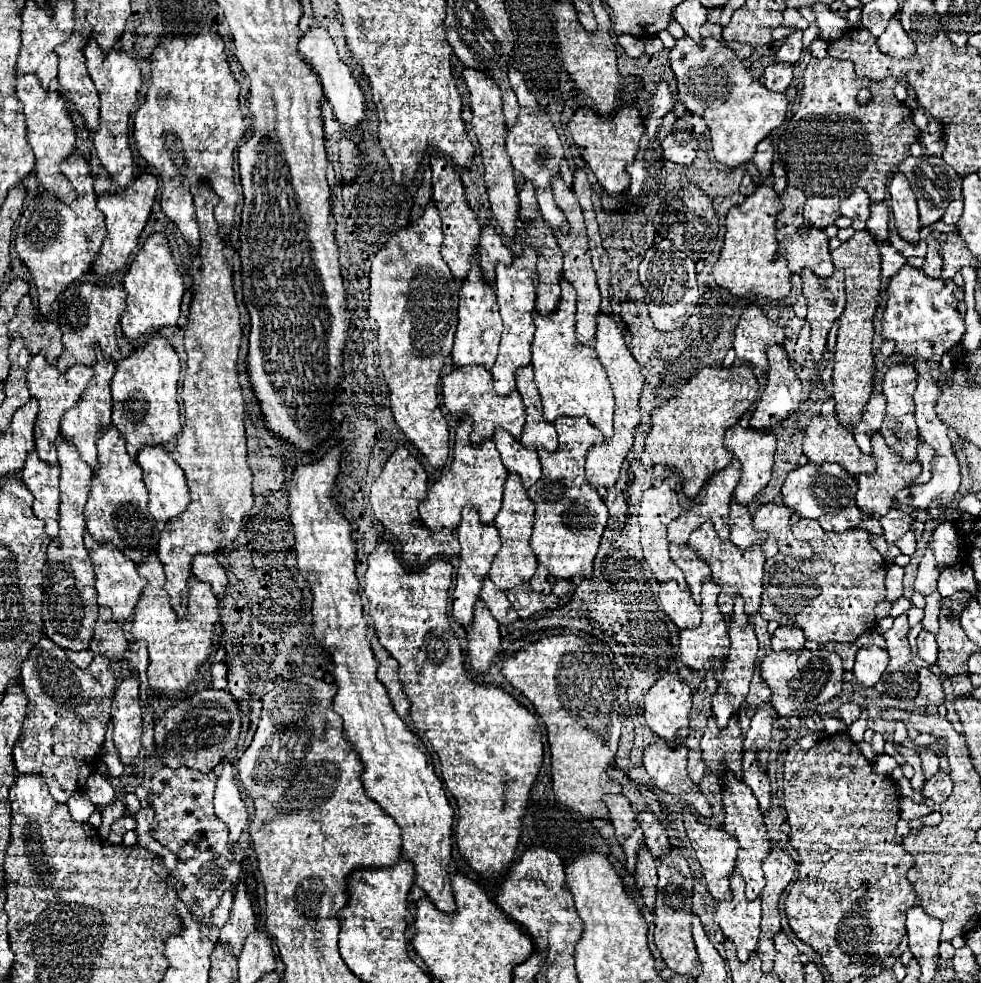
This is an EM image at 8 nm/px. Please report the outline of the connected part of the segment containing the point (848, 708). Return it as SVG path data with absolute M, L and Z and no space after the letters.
M844 703L840 709L838 709L838 713L840 713L840 719L846 723L846 725L852 725L858 717L860 717L860 705L856 705L856 703Z

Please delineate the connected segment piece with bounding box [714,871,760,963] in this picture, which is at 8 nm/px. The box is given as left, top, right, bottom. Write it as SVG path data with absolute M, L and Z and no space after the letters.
M738 871L730 875L732 901L722 901L716 907L714 921L722 927L724 935L734 941L738 959L744 963L748 955L756 949L760 937L760 901L746 899L744 895L744 879Z

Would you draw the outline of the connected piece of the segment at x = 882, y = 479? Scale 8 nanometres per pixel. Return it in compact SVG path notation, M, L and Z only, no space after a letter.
M880 431L872 433L872 455L876 459L876 471L872 475L858 475L858 493L856 493L856 503L860 511L872 513L872 515L886 515L890 511L890 503L894 501L894 495L908 487L912 477L920 475L920 463L918 461L906 461L900 455L896 455L880 435Z

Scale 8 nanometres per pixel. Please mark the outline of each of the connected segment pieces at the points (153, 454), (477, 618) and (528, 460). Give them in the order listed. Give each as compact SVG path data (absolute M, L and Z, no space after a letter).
M162 445L142 447L138 453L138 463L144 471L144 485L148 489L148 511L156 521L170 521L188 507L188 487L184 481L184 471L176 465L170 453Z
M476 601L474 621L466 627L468 657L474 671L486 671L492 665L492 657L500 649L498 621L490 615L484 601Z
M496 429L492 439L496 443L496 449L500 451L504 467L508 467L508 471L518 473L522 477L524 489L528 489L530 485L534 485L540 479L542 469L540 469L536 451L520 445L520 441L516 437L512 437L506 429Z

